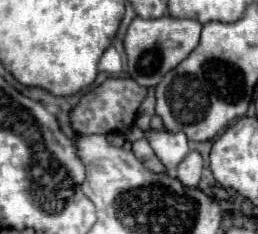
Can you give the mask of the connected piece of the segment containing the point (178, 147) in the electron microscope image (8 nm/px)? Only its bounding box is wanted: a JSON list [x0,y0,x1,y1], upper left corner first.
[124,125,190,171]

